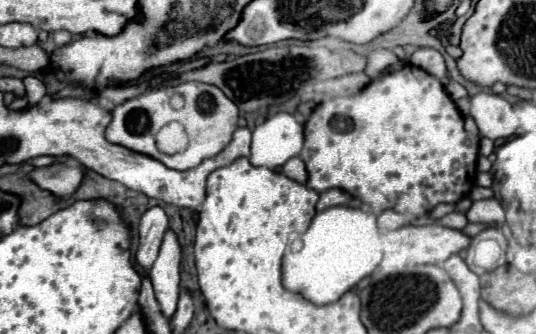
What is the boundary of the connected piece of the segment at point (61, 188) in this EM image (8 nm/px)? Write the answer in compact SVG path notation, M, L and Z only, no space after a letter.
M52 164L46 168L38 168L30 174L30 178L44 190L50 190L54 196L66 198L70 196L82 182L82 168L74 164Z

